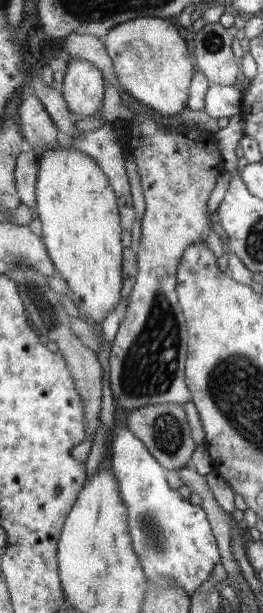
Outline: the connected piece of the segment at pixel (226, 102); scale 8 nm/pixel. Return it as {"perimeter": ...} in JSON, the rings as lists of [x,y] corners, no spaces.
{"perimeter":[[[210,84],[206,93],[206,105],[204,111],[213,118],[231,118],[240,115],[240,104],[242,102],[242,92],[237,88],[224,87],[219,84]]]}

